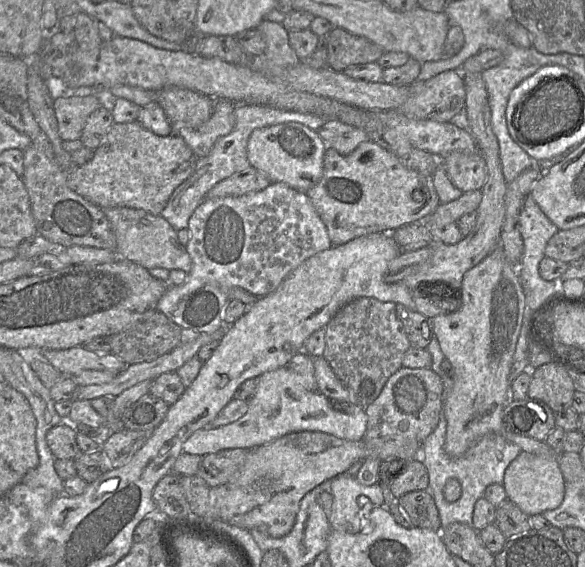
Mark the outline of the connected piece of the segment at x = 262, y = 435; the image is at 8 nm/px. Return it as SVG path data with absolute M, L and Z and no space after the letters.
M284 366L258 377L257 388L248 400L248 411L244 416L227 425L216 428L206 426L197 430L184 442L182 452L205 456L227 449L252 449L284 435L302 431L324 432L341 439L359 441L364 438L367 430L368 417L364 408L357 405L337 404L319 391L307 390L298 382L298 376L289 367Z

